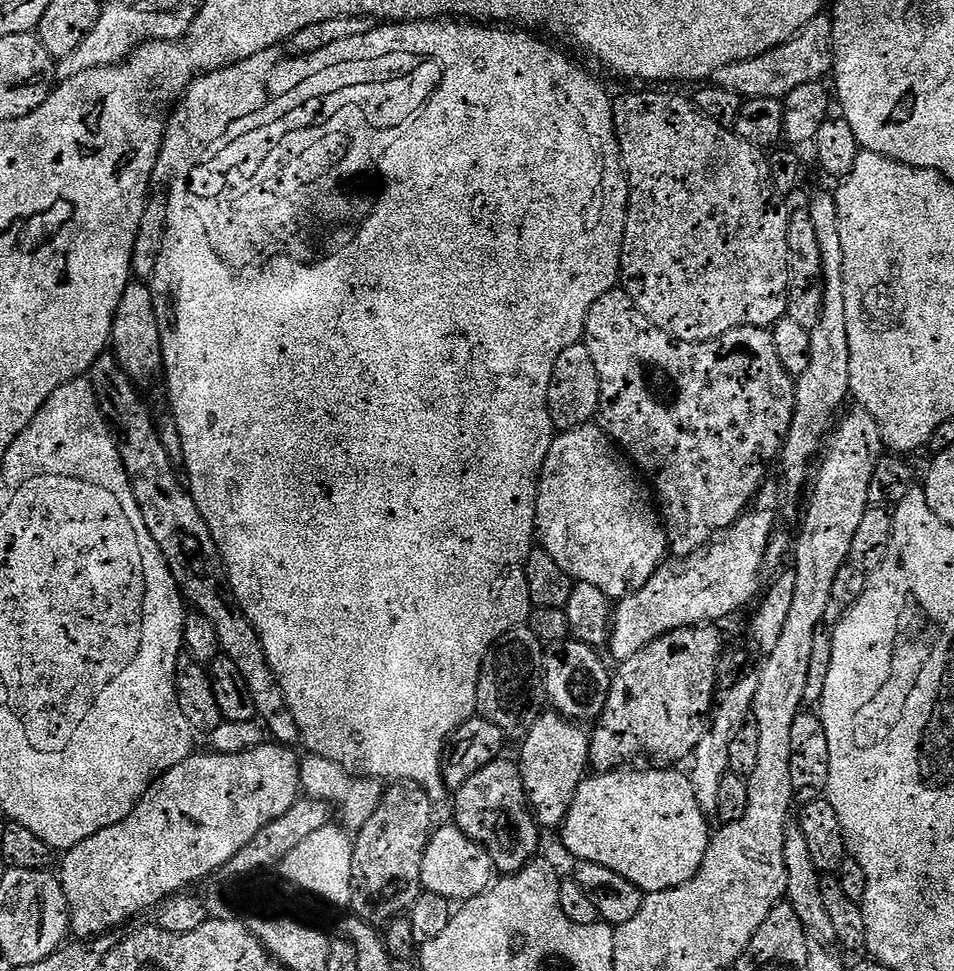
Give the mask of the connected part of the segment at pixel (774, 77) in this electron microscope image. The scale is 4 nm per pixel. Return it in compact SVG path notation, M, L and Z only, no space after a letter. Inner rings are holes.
M821 14L812 20L792 40L782 46L770 50L761 56L732 64L726 70L732 75L731 91L741 98L774 98L783 100L790 90L798 90L798 86L815 84L823 81L824 75L831 73L834 68L832 59L832 17Z

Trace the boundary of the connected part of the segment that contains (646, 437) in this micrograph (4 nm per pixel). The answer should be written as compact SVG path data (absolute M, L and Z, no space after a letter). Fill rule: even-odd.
M622 290L607 292L590 306L588 317L584 323L582 343L590 350L594 358L594 366L600 375L600 411L598 413L598 428L612 440L617 440L628 451L627 459L637 469L648 475L647 483L658 501L658 511L662 517L662 527L668 533L668 546L671 555L692 558L697 555L715 537L729 528L735 520L744 515L750 502L755 501L758 493L765 487L764 479L768 476L768 467L779 457L784 439L788 436L792 415L796 409L796 386L793 377L789 375L782 362L778 362L778 350L774 350L774 338L767 328L735 328L713 340L702 340L699 344L674 340L662 329L654 328L647 320L641 318L635 311L629 310L624 320L616 321L612 312L620 312L629 299ZM772 388L776 401L764 400L763 392Z

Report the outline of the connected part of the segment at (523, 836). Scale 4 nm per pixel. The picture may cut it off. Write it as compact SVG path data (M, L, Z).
M501 758L490 762L470 782L466 782L462 787L455 789L456 796L456 820L455 827L460 828L473 840L475 844L480 844L490 854L495 871L500 874L511 874L520 872L530 861L537 859L538 852L536 847L540 844L540 835L542 829L536 823L536 817L533 816L531 808L528 806L528 795L522 782L520 765L515 759Z

